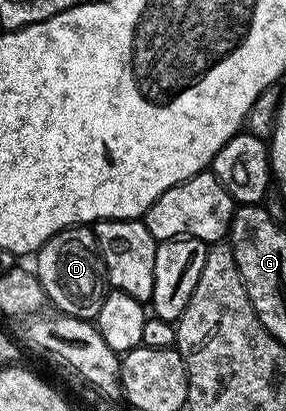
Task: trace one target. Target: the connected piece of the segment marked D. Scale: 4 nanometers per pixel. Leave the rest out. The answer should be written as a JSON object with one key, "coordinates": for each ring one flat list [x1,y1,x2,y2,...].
{"coordinates":[[90,226,66,227,61,233,49,237,45,245,34,252,33,270,41,281,44,296,56,312,71,315,74,319,95,321,103,304,103,296,109,290,103,269,99,242]]}

